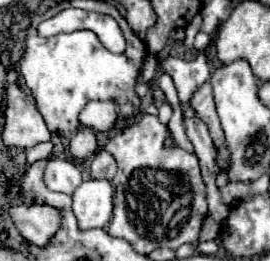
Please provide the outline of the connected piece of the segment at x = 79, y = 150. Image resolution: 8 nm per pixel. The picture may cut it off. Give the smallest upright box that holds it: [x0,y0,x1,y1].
[69,128,97,160]

